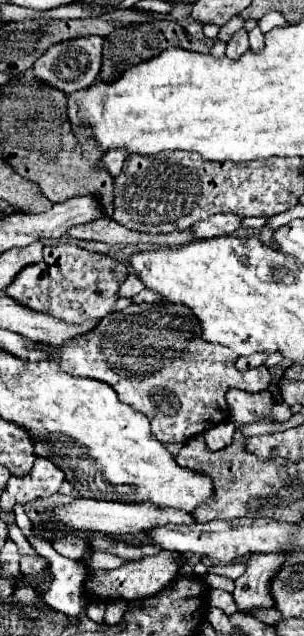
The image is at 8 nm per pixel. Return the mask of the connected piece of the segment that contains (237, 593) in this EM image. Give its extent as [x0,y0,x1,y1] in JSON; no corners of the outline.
[234,552,286,614]

